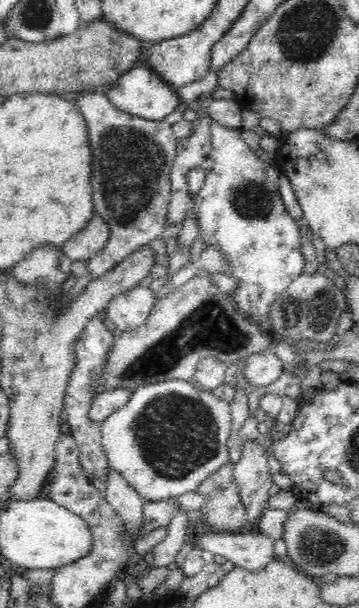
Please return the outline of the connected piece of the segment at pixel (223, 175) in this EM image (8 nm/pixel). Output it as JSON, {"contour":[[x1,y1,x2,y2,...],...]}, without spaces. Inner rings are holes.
{"contour":[[200,111,198,119,190,121,192,133,186,138,177,140,174,167,171,169,171,201,166,213,167,226,183,224,189,211,197,215,199,226,199,241,203,245,215,245,223,251,230,265,228,275,235,278,239,287,233,292,231,299,236,308,246,318,257,323,270,334,271,305,291,285,291,282,303,274,305,256,301,252,301,229,298,221,285,209,277,183,269,183,267,166,260,163,254,149,249,148,241,138,242,128,230,128,219,124,211,116],[191,169,204,169,206,183,198,194,190,195,187,184,187,173]]}

